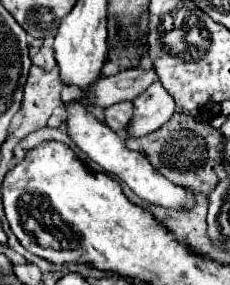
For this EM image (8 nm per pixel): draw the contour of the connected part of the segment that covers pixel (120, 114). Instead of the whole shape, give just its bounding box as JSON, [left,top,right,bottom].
[104,101,134,137]

